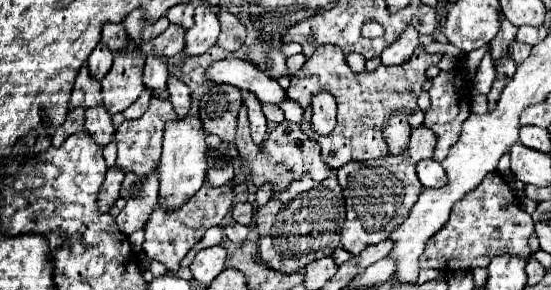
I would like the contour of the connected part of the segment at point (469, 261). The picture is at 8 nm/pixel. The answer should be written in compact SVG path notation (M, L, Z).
M491 172L483 178L483 182L465 194L455 206L451 208L449 222L443 230L435 232L435 238L427 242L427 250L423 258L419 258L421 268L435 268L441 272L451 270L475 270L479 266L487 266L491 258L501 254L513 254L521 258L529 258L529 236L533 234L533 220L521 206L515 202L513 190L507 182L497 174Z

